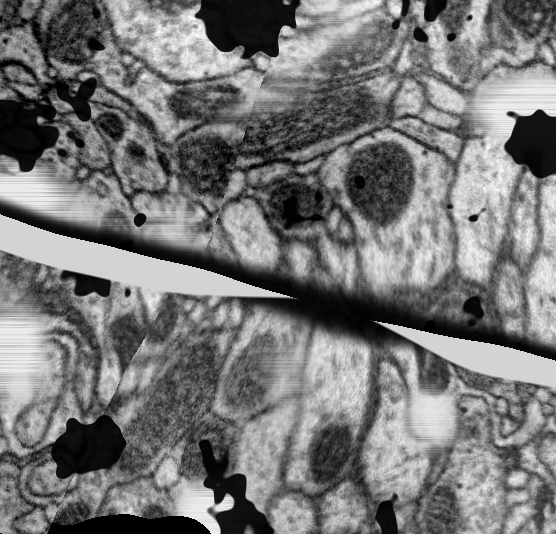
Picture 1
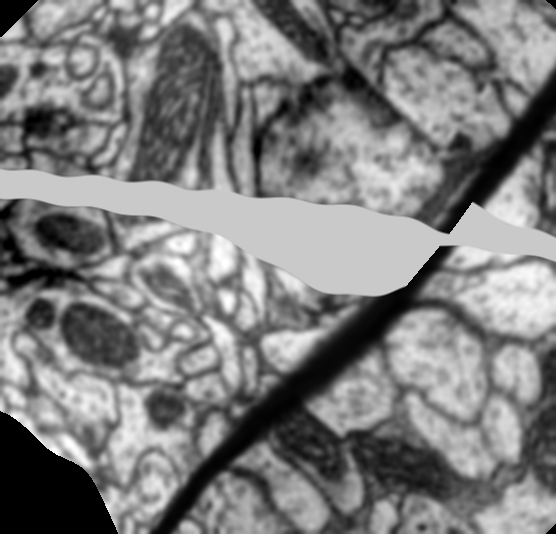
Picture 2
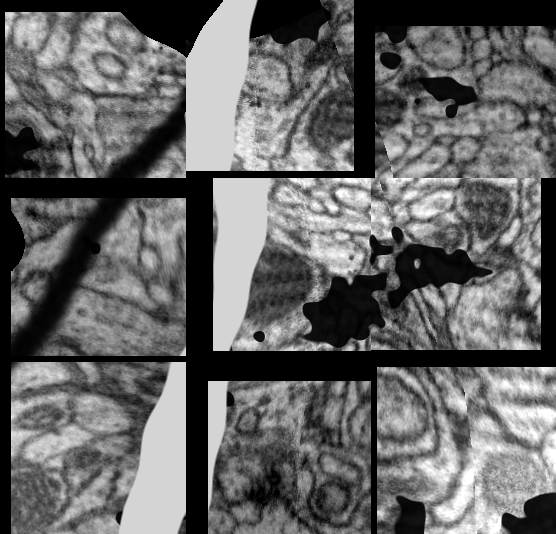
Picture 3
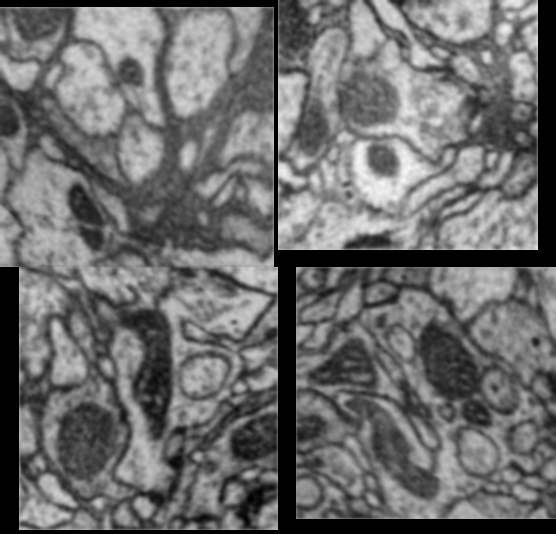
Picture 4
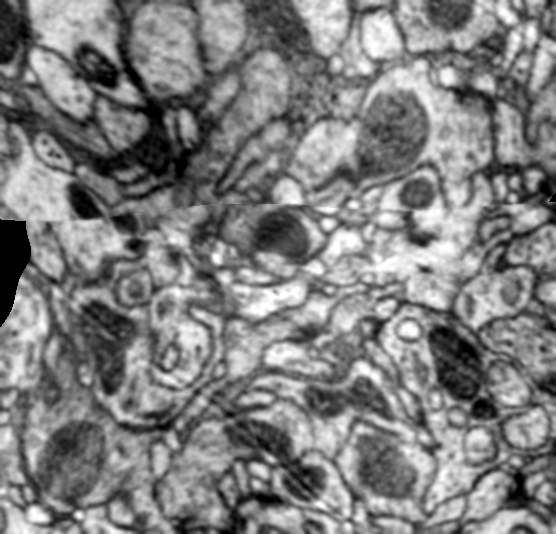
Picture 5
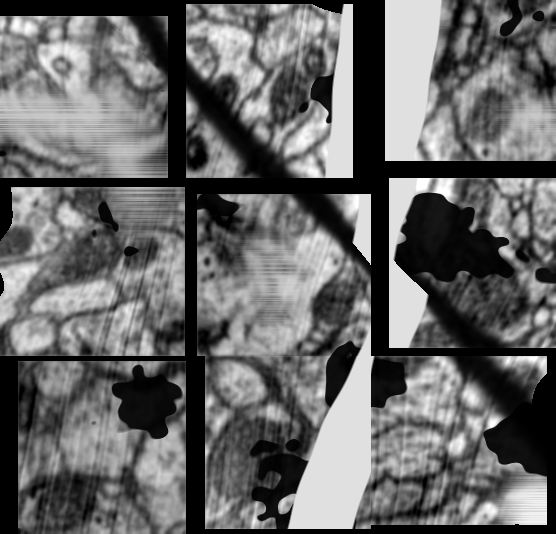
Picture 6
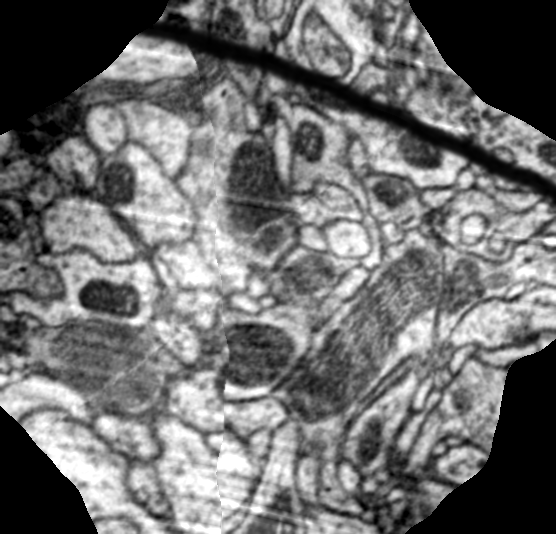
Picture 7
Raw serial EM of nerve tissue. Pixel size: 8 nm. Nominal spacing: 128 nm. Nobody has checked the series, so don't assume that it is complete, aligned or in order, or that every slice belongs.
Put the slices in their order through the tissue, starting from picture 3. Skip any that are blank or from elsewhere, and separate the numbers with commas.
3, 5, 4, 2, 6, 1, 7

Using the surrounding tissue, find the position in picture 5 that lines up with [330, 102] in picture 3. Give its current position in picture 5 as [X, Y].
[468, 347]

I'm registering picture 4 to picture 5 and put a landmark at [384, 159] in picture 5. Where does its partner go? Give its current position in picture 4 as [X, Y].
[360, 112]

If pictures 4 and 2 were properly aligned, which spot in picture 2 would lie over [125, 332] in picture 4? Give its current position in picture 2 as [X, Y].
[369, 59]

